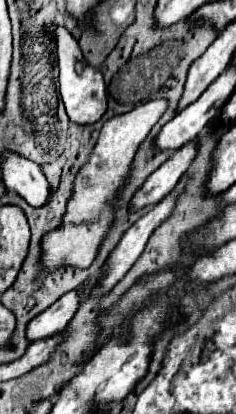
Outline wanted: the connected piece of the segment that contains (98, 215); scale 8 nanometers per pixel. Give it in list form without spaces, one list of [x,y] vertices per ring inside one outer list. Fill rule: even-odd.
[[[154,99],[154,101],[134,107],[128,113],[114,115],[112,119],[104,123],[88,161],[78,169],[78,175],[72,187],[72,197],[66,203],[66,213],[62,217],[62,223],[54,231],[48,231],[42,237],[42,243],[40,243],[42,269],[56,271],[60,267],[80,267],[80,269],[90,267],[90,263],[94,261],[98,253],[100,241],[108,231],[110,219],[112,219],[112,209],[108,201],[116,195],[116,189],[126,179],[130,161],[138,145],[156,125],[164,109],[166,109],[166,101]]]

